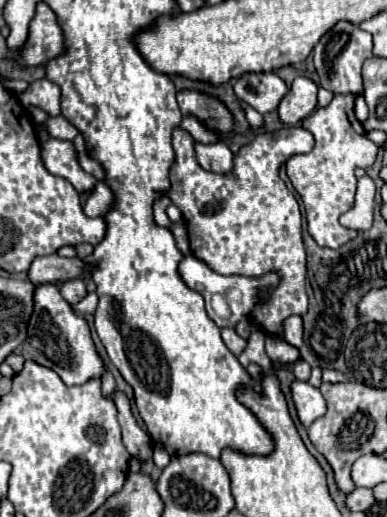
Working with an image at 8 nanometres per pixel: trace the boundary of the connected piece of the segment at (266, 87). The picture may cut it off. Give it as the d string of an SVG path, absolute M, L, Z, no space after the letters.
M275 72L243 74L235 82L235 94L239 96L239 100L265 114L279 106L281 98L287 94L287 86Z

